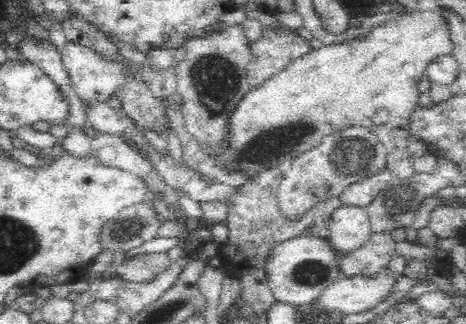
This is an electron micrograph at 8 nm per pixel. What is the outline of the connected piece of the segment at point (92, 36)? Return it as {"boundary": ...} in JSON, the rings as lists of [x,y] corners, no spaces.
{"boundary":[[[71,16],[62,24],[64,35],[68,41],[98,48],[103,55],[118,55],[115,45],[105,39],[105,35],[83,19]]]}

